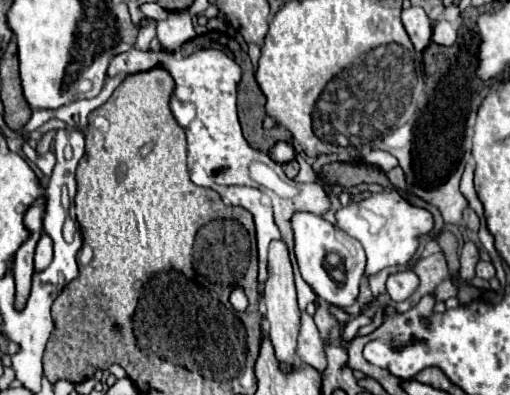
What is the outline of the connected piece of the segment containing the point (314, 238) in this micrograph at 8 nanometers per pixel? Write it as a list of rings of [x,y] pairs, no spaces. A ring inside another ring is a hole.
[[[294,213],[292,229],[294,229],[294,241],[296,241],[294,251],[296,251],[302,279],[312,287],[312,291],[322,301],[336,307],[350,307],[358,299],[360,279],[364,277],[364,267],[366,267],[366,255],[360,241],[352,239],[336,225],[312,213]],[[330,253],[336,253],[340,257],[338,265],[326,263],[326,255]]]

